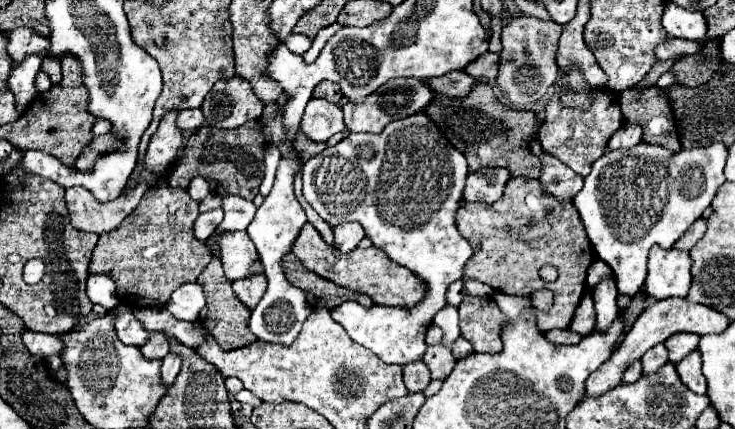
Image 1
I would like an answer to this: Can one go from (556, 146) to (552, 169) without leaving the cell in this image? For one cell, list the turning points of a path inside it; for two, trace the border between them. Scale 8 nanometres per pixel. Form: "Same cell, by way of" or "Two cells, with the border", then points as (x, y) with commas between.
Two cells, with the border (537, 138), (541, 143), (541, 148), (547, 154), (555, 156), (563, 164), (569, 166), (571, 170), (584, 177)

